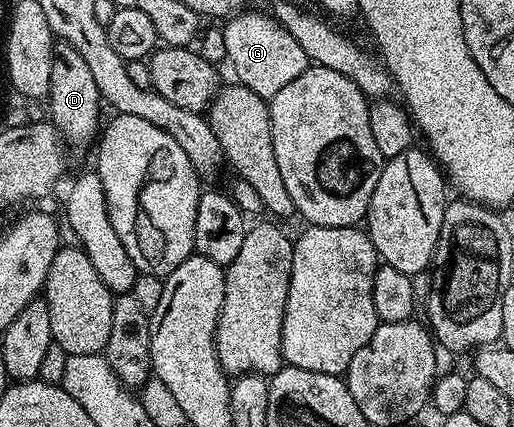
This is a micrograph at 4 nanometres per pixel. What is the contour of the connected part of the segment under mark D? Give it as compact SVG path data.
M64 42L53 45L53 61L51 62L51 82L49 83L49 116L54 128L61 134L66 145L75 148L85 148L98 135L101 120L103 101L99 94L99 86L95 86L95 77L92 76L87 62L83 62L79 50L75 46Z

